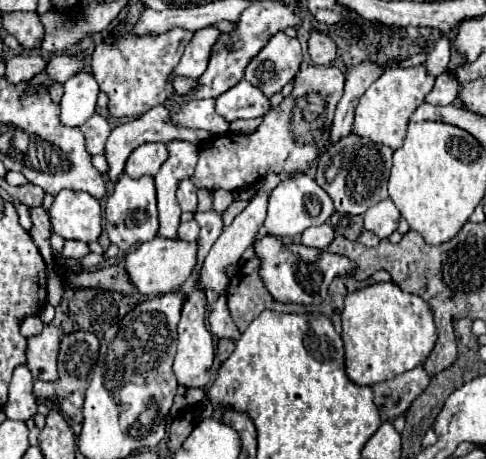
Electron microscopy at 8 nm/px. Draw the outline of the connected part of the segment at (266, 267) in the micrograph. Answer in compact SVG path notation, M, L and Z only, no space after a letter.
M264 235L254 243L256 257L260 259L258 275L268 289L268 293L278 303L300 303L300 305L314 305L318 307L326 295L328 287L334 277L348 275L354 269L354 263L342 255L334 255L328 251L312 249L302 243L282 243L274 235Z

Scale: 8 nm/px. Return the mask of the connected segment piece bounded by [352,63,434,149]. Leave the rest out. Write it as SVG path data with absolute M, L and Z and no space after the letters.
M426 63L414 67L392 67L376 79L370 89L362 95L356 115L354 115L354 133L360 137L368 137L376 143L384 143L392 149L398 149L406 135L406 125L410 115L424 103L424 97L432 91L434 77L428 73Z

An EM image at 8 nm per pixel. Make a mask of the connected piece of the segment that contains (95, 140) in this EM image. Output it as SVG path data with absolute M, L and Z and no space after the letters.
M92 115L82 127L82 133L86 137L86 151L90 155L98 155L98 153L104 153L104 145L106 145L106 139L110 135L110 125L108 121L102 117L102 115Z

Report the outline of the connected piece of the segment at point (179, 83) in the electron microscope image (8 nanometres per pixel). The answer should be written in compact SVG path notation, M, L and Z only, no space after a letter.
M176 77L176 81L174 81L174 87L176 87L176 93L178 95L184 95L188 91L194 91L198 85L200 85L198 79L188 79L188 77Z

